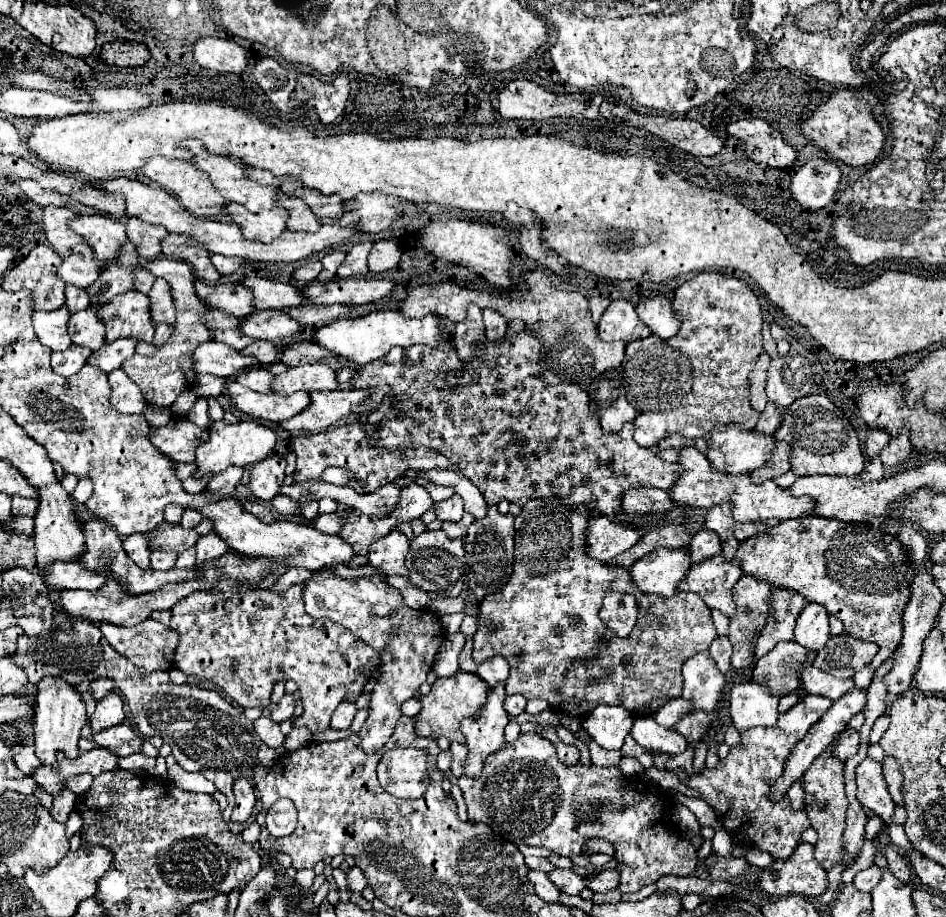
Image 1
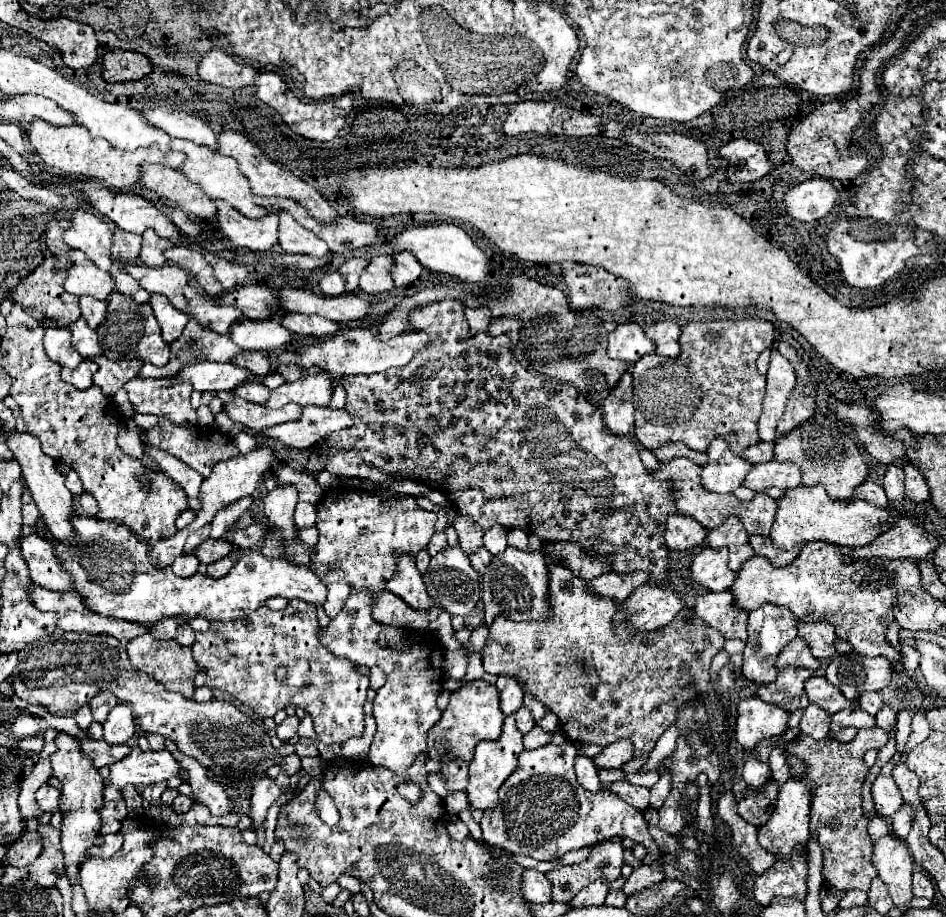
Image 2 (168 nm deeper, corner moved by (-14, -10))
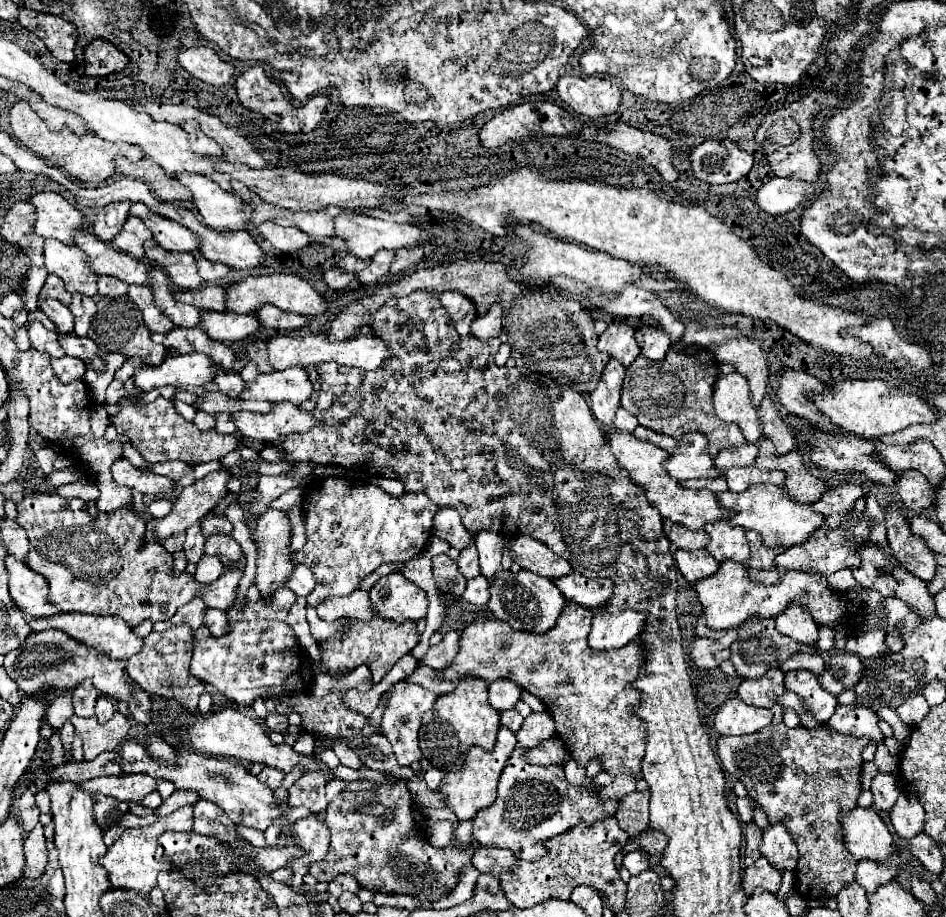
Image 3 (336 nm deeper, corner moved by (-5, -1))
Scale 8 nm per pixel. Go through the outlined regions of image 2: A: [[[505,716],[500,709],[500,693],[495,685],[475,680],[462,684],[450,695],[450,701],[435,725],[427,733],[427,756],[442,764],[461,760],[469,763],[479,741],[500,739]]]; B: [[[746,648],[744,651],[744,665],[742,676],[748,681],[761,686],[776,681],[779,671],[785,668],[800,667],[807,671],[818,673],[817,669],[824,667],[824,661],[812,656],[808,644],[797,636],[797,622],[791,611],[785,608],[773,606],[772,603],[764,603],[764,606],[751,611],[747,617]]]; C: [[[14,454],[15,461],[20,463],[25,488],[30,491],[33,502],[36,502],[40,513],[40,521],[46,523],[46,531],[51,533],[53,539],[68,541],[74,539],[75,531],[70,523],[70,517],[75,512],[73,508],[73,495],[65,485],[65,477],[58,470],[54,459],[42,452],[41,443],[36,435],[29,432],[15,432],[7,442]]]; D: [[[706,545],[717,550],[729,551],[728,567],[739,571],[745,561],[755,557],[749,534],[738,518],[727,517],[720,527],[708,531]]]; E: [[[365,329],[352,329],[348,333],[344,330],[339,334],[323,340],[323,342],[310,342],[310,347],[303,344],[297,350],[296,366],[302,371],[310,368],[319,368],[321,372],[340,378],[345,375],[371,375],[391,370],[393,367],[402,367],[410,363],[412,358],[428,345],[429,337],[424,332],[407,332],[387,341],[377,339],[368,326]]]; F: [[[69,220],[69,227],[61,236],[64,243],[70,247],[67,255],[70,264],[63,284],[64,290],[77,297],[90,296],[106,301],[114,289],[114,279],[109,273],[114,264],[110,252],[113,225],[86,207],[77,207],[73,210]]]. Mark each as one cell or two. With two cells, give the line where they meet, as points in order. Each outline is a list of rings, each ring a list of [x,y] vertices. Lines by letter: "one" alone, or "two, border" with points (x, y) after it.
A: one
B: two, border (797, 636), (777, 656), (776, 667), (779, 670)
C: one
D: one
E: one
F: two, border (70, 250), (81, 250), (100, 269), (108, 272)

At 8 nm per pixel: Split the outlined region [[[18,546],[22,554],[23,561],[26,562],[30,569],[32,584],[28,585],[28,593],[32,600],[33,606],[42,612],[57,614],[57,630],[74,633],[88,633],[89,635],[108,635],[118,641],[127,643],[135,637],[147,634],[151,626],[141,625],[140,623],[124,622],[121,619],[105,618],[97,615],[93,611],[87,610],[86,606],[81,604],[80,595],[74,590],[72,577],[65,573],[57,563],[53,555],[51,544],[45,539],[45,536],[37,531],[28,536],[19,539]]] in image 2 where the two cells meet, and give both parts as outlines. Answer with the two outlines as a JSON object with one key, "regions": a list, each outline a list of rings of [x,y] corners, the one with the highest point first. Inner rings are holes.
{"regions":[[[[40,531],[23,536],[18,546],[33,583],[50,591],[75,591],[72,577],[57,563],[51,544]]],[[[32,583],[28,585],[28,593],[30,594],[33,606],[36,606],[37,610],[57,614],[56,628],[66,633],[74,632],[88,633],[89,635],[108,635],[118,639],[118,641],[127,643],[127,641],[131,641],[131,639],[135,639],[135,637],[147,634],[151,629],[151,626],[124,622],[124,620],[121,619],[105,618],[102,615],[97,615],[93,613],[93,611],[87,610],[86,606],[81,604],[81,598],[80,595],[77,594],[77,591],[50,591],[48,588],[40,587],[40,585]]]]}

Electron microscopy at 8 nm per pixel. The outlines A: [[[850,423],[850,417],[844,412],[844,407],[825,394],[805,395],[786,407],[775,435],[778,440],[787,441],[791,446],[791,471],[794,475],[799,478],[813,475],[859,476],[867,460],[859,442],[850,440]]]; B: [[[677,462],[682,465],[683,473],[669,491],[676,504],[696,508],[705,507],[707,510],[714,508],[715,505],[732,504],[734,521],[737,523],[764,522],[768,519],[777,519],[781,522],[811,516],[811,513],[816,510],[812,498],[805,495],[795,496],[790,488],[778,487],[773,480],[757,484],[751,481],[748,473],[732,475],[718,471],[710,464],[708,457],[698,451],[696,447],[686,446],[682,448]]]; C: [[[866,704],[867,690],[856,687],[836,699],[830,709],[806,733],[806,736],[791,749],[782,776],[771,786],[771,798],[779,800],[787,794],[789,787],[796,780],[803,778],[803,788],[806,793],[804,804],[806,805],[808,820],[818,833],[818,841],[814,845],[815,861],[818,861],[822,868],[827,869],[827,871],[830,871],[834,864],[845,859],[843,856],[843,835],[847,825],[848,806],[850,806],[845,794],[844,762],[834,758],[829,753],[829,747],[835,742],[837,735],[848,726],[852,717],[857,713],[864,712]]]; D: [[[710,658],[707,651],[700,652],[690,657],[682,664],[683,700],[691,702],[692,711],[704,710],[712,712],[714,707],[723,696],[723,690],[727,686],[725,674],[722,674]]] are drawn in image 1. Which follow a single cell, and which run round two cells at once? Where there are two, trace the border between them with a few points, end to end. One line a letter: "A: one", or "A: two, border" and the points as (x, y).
A: one
B: one
C: two, border (828, 748), (808, 766), (802, 775), (803, 777)
D: one

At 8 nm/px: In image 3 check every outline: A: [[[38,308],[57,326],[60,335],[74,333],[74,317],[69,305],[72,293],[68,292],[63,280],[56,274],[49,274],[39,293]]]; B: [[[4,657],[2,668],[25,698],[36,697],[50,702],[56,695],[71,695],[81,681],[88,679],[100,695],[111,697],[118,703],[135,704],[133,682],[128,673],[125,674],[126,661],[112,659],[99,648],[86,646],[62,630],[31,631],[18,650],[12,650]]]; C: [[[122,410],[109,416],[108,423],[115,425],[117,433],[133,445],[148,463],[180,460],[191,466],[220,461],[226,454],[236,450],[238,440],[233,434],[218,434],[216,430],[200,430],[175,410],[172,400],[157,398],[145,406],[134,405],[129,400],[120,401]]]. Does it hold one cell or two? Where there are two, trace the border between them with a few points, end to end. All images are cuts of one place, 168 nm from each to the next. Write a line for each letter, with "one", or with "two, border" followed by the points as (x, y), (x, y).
A: two, border (40, 299), (53, 298), (68, 306)
B: one
C: one

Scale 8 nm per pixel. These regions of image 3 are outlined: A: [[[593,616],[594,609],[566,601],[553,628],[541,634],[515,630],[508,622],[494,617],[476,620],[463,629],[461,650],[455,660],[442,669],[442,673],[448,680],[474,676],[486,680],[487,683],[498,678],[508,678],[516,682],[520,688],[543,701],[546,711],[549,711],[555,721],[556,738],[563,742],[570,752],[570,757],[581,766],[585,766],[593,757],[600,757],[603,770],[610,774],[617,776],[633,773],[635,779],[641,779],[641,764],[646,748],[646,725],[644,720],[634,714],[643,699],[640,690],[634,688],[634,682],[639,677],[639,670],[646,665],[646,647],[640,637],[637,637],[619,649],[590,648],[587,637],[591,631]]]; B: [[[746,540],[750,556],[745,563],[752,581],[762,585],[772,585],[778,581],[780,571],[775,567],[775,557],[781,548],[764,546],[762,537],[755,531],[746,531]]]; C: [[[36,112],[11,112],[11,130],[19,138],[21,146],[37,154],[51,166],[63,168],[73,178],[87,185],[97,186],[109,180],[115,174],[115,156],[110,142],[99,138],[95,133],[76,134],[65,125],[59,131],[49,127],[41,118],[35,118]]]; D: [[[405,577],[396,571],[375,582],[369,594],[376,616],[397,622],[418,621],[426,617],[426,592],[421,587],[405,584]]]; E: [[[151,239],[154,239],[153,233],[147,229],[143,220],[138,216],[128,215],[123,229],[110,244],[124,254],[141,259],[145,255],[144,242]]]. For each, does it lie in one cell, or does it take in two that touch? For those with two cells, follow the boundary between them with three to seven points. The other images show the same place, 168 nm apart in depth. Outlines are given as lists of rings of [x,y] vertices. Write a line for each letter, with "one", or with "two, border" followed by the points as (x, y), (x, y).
A: one
B: two, border (776, 568), (759, 570), (750, 567), (748, 569)
C: one
D: one
E: one

